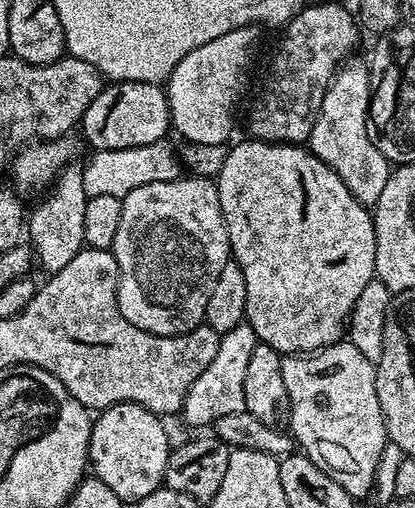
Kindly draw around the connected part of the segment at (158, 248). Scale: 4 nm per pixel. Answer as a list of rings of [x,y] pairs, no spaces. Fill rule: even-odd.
[[[181,175],[174,181],[148,183],[145,186],[134,188],[134,191],[130,191],[122,198],[122,220],[118,223],[118,232],[114,235],[111,250],[120,268],[120,282],[116,292],[118,307],[122,311],[122,315],[126,315],[126,319],[130,319],[130,323],[134,323],[134,327],[138,327],[147,333],[153,333],[155,337],[180,337],[191,329],[197,329],[204,324],[206,303],[210,303],[210,295],[214,295],[214,286],[218,284],[218,279],[222,275],[222,267],[226,267],[226,263],[232,256],[230,239],[226,231],[226,223],[222,215],[215,180],[207,177]]]

